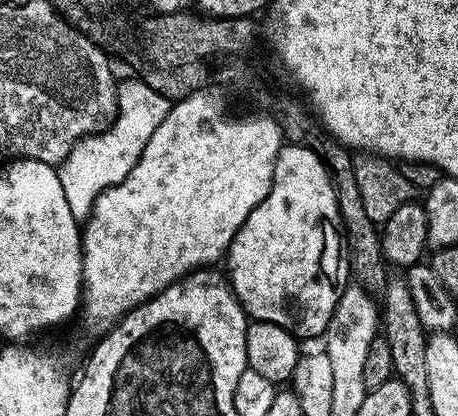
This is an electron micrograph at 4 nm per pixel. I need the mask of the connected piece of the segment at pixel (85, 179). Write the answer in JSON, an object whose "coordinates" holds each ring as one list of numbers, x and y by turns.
{"coordinates":[[141,78,126,80,117,85,118,115,102,132,86,136,78,140,76,146,64,158,62,164,57,165,60,186,64,186,64,199,68,202,68,210,72,210,72,218,85,222,90,217,92,206,96,198,104,190,116,186,116,182,124,182,128,178,128,170,136,166,140,154,144,154,144,146,148,146,148,138,156,134,156,126,164,122,170,113,171,102,163,94,145,84]]}

